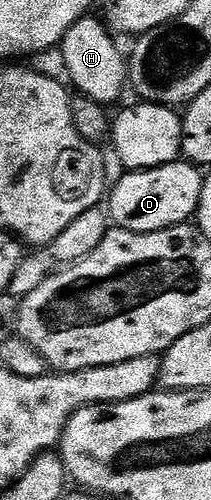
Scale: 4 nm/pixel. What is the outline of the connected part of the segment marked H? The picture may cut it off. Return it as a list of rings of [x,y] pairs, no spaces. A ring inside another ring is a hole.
[[[85,19],[77,21],[76,26],[64,36],[59,46],[66,59],[67,80],[72,81],[71,88],[79,96],[88,97],[94,103],[111,107],[124,93],[124,85],[129,84],[130,69],[126,64],[126,57],[116,50],[117,38],[110,32],[103,20],[91,21]]]

